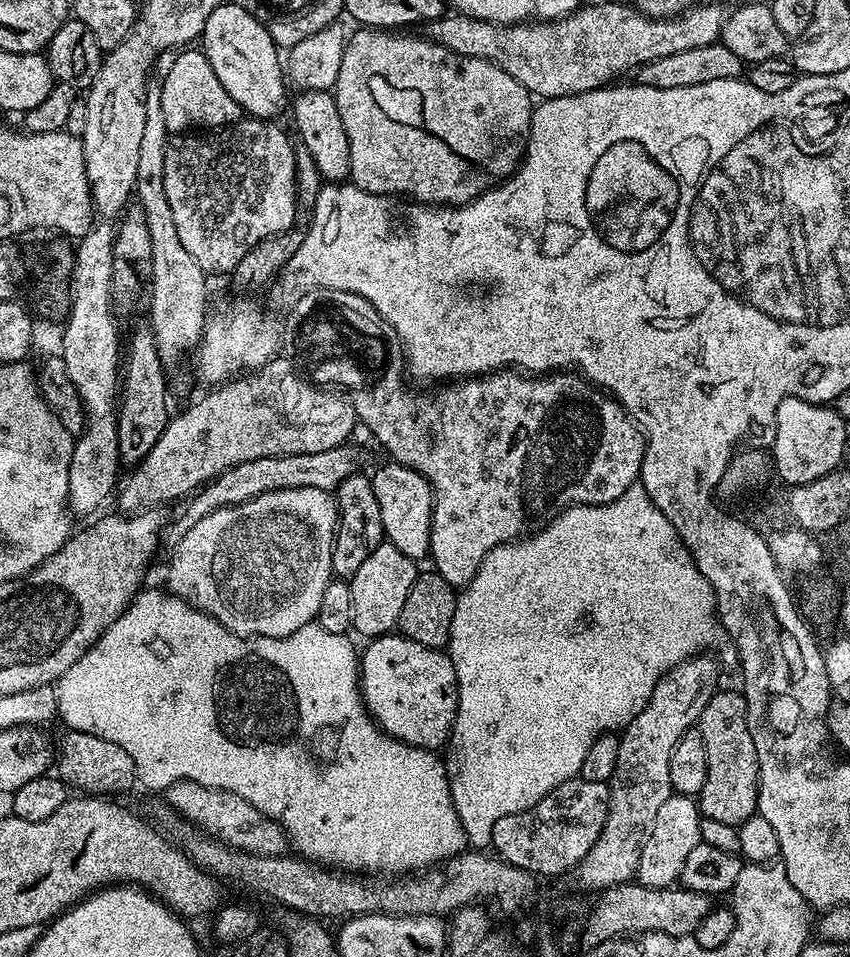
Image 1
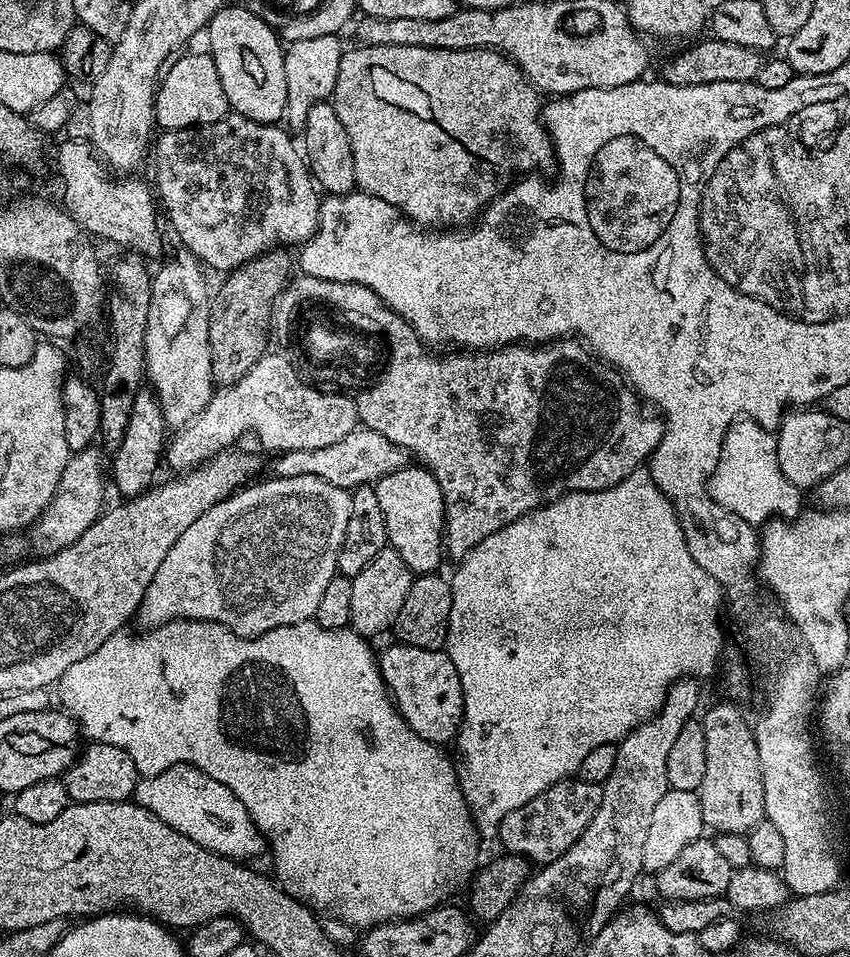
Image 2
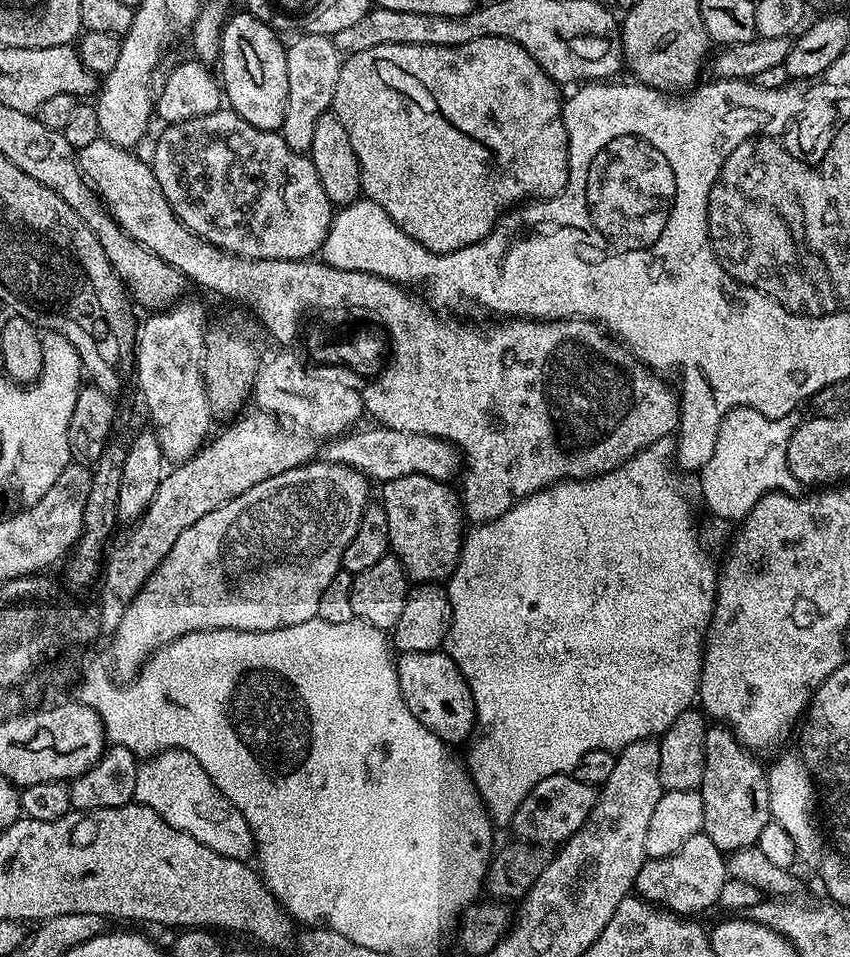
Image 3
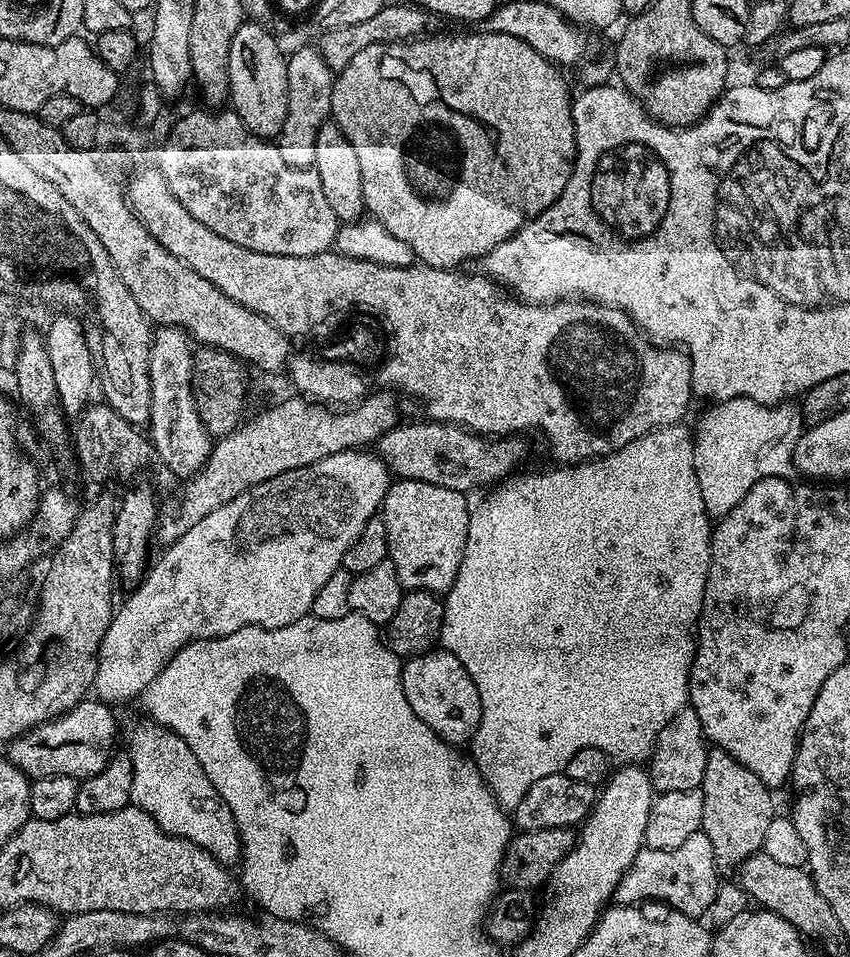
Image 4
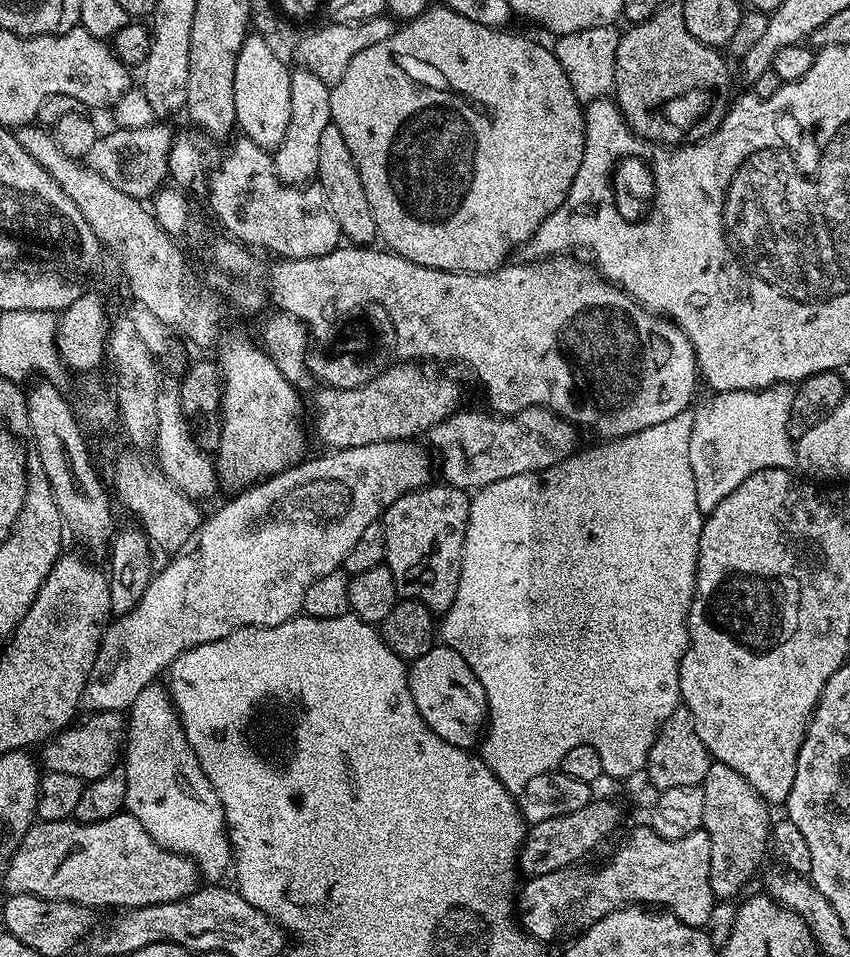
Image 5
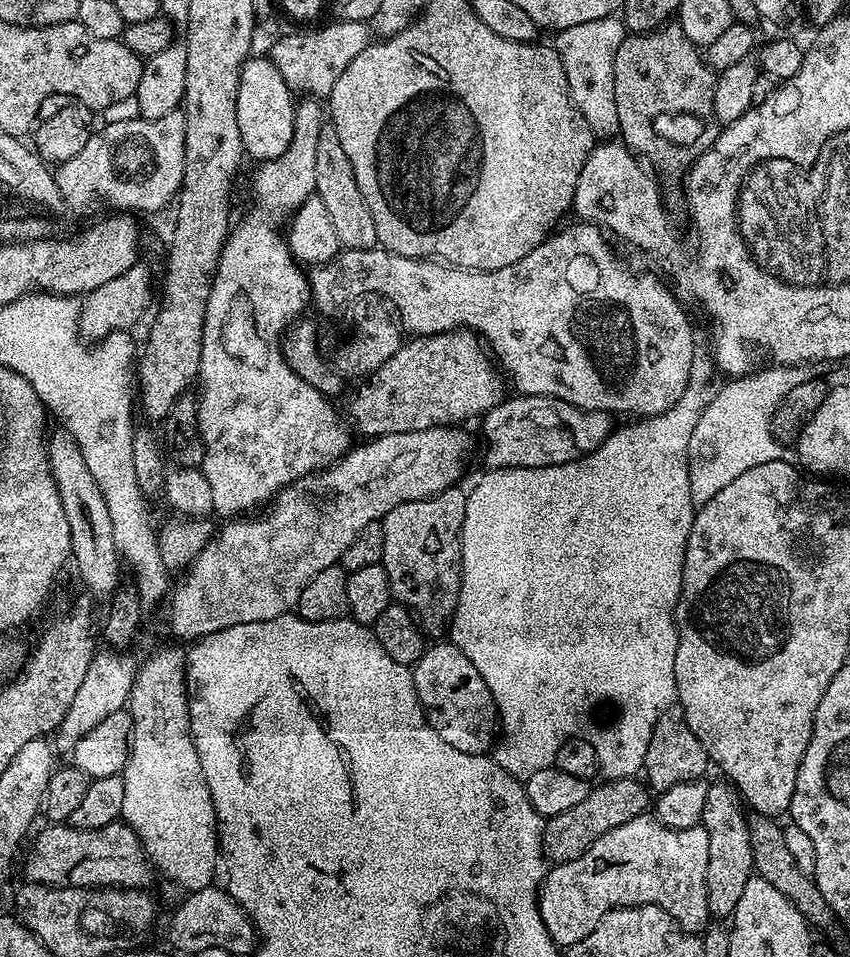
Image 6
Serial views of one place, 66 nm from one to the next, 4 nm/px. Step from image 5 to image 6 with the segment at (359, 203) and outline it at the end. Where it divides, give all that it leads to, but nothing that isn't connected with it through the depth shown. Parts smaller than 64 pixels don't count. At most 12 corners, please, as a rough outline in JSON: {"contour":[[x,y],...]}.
{"contour":[[338,130],[318,134],[315,195],[344,248],[377,247]]}

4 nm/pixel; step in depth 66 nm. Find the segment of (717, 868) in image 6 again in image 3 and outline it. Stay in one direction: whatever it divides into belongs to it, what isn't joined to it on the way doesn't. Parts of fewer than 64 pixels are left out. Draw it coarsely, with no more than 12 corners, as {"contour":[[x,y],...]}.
{"contour":[[709,727],[702,832],[725,854],[773,819],[768,774]]}

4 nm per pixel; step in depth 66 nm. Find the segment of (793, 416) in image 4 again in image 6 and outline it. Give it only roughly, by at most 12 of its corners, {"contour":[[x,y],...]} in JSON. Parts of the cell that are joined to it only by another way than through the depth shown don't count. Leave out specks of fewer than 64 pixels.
{"contour":[[813,363],[725,381],[688,447],[698,508],[785,457],[773,416]]}

